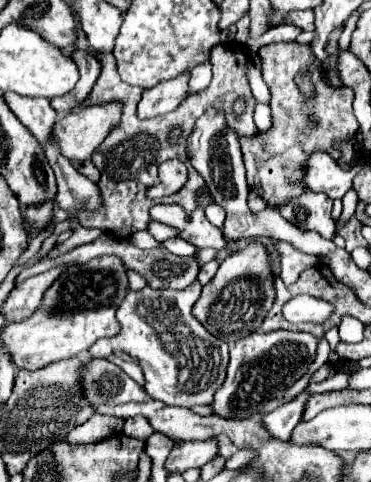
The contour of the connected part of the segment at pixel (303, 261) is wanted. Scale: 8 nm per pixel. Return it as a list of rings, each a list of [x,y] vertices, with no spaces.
[[[279,242],[277,244],[279,252],[281,252],[281,280],[285,284],[291,284],[297,280],[297,276],[305,270],[305,268],[313,268],[315,264],[319,264],[319,258],[303,254],[301,250],[293,248],[287,242]]]

